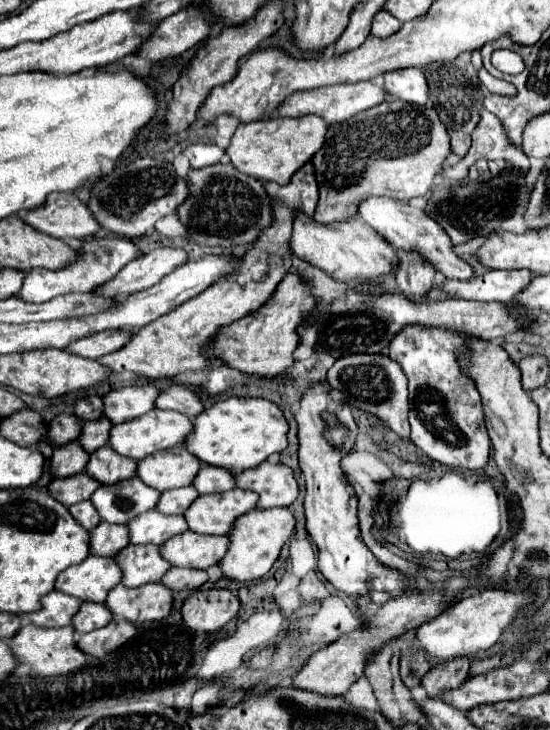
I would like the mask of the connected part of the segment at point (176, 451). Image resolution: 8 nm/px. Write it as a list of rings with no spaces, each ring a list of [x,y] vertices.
[[[174,446],[140,460],[136,474],[146,486],[164,492],[188,486],[194,480],[198,468],[198,458],[190,456],[184,446]]]

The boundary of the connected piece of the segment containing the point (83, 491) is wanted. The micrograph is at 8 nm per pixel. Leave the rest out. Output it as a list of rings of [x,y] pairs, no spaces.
[[[80,472],[80,474],[70,476],[70,478],[52,480],[50,486],[48,486],[48,494],[52,494],[60,504],[72,506],[76,502],[88,500],[98,486],[100,484],[94,478],[90,478],[84,472]]]

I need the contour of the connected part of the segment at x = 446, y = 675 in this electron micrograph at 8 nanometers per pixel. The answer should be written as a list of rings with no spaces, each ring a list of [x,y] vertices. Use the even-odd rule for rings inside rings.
[[[462,656],[458,660],[448,660],[432,666],[430,672],[422,678],[422,684],[430,698],[438,698],[440,692],[448,688],[458,688],[468,678],[468,672],[470,672],[470,660]]]

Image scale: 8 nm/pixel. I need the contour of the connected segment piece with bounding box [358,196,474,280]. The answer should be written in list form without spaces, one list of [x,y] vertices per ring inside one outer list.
[[[374,196],[374,198],[366,200],[366,202],[362,202],[358,214],[380,236],[384,236],[390,244],[394,244],[396,250],[420,254],[436,272],[444,274],[446,278],[456,278],[456,280],[470,280],[470,278],[474,278],[472,266],[468,262],[464,262],[454,252],[454,244],[452,244],[450,236],[446,236],[444,228],[436,220],[432,220],[428,214],[424,214],[422,210],[412,208],[410,204],[402,204],[402,202],[392,200],[392,198]]]

